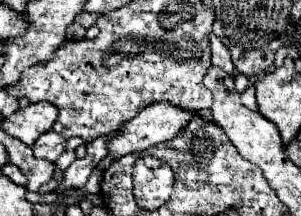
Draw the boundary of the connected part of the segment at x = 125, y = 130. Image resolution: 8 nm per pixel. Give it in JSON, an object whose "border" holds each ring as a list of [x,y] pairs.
{"border":[[[155,102],[153,106],[147,106],[135,118],[131,118],[125,124],[121,124],[115,132],[109,134],[109,140],[107,140],[107,156],[111,156],[113,160],[117,160],[121,156],[127,156],[127,154],[133,154],[133,152],[143,152],[143,150],[147,150],[151,146],[157,146],[159,142],[165,142],[165,140],[177,136],[177,132],[193,116],[203,116],[205,120],[213,120],[211,114],[209,114],[209,110],[207,110],[207,114],[205,112],[189,112],[189,110],[181,110],[179,106],[173,106],[169,102]]]}

